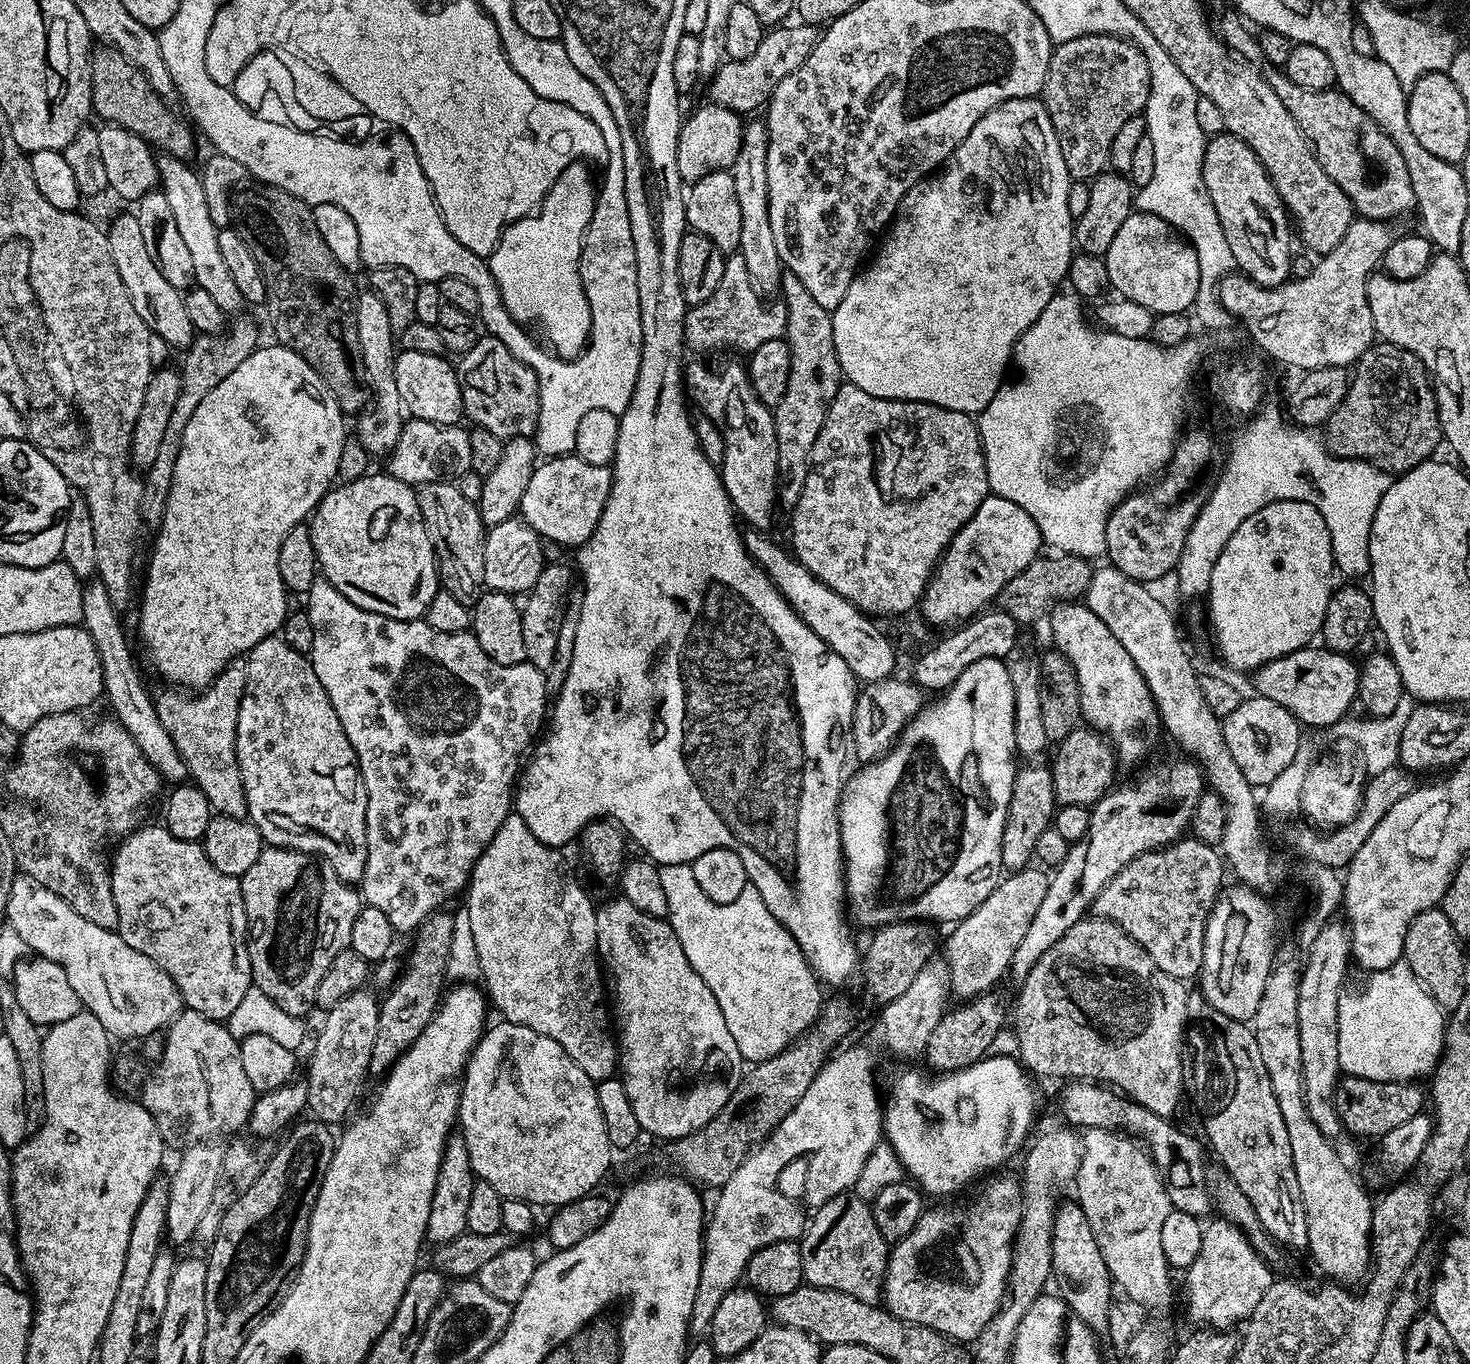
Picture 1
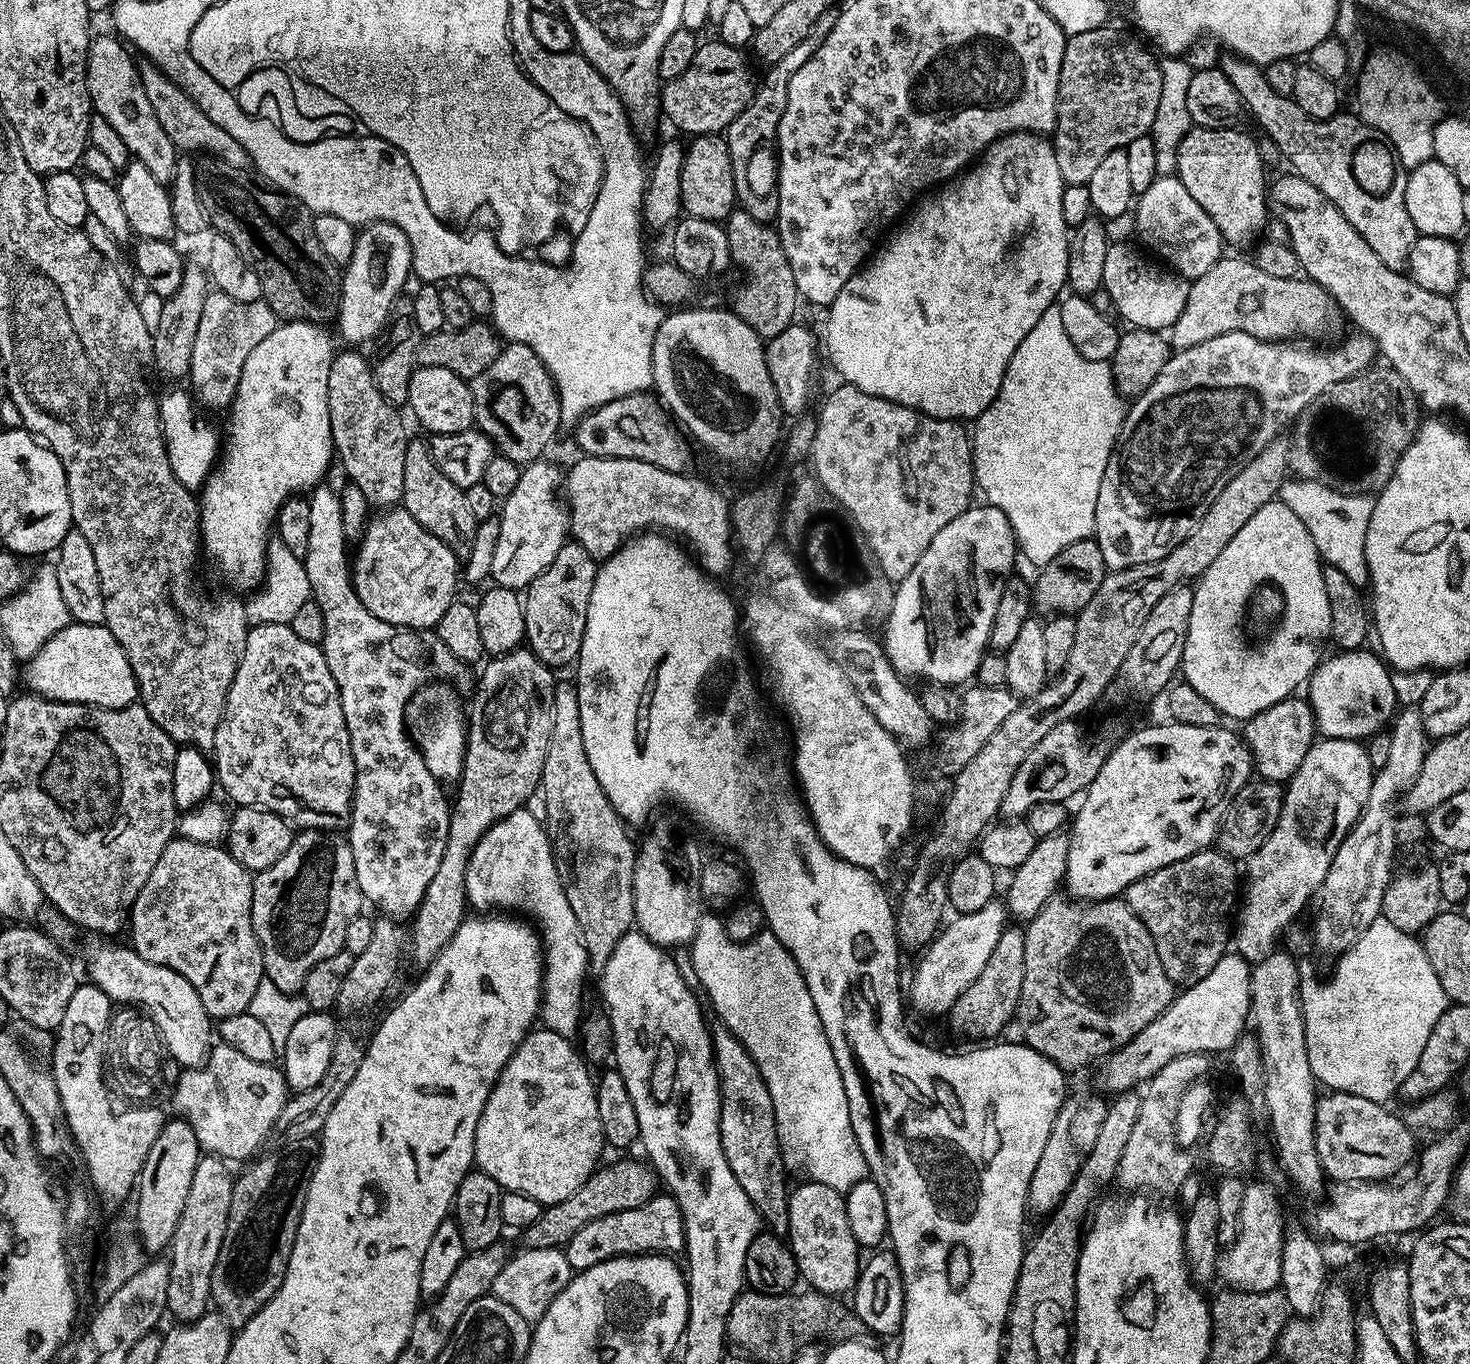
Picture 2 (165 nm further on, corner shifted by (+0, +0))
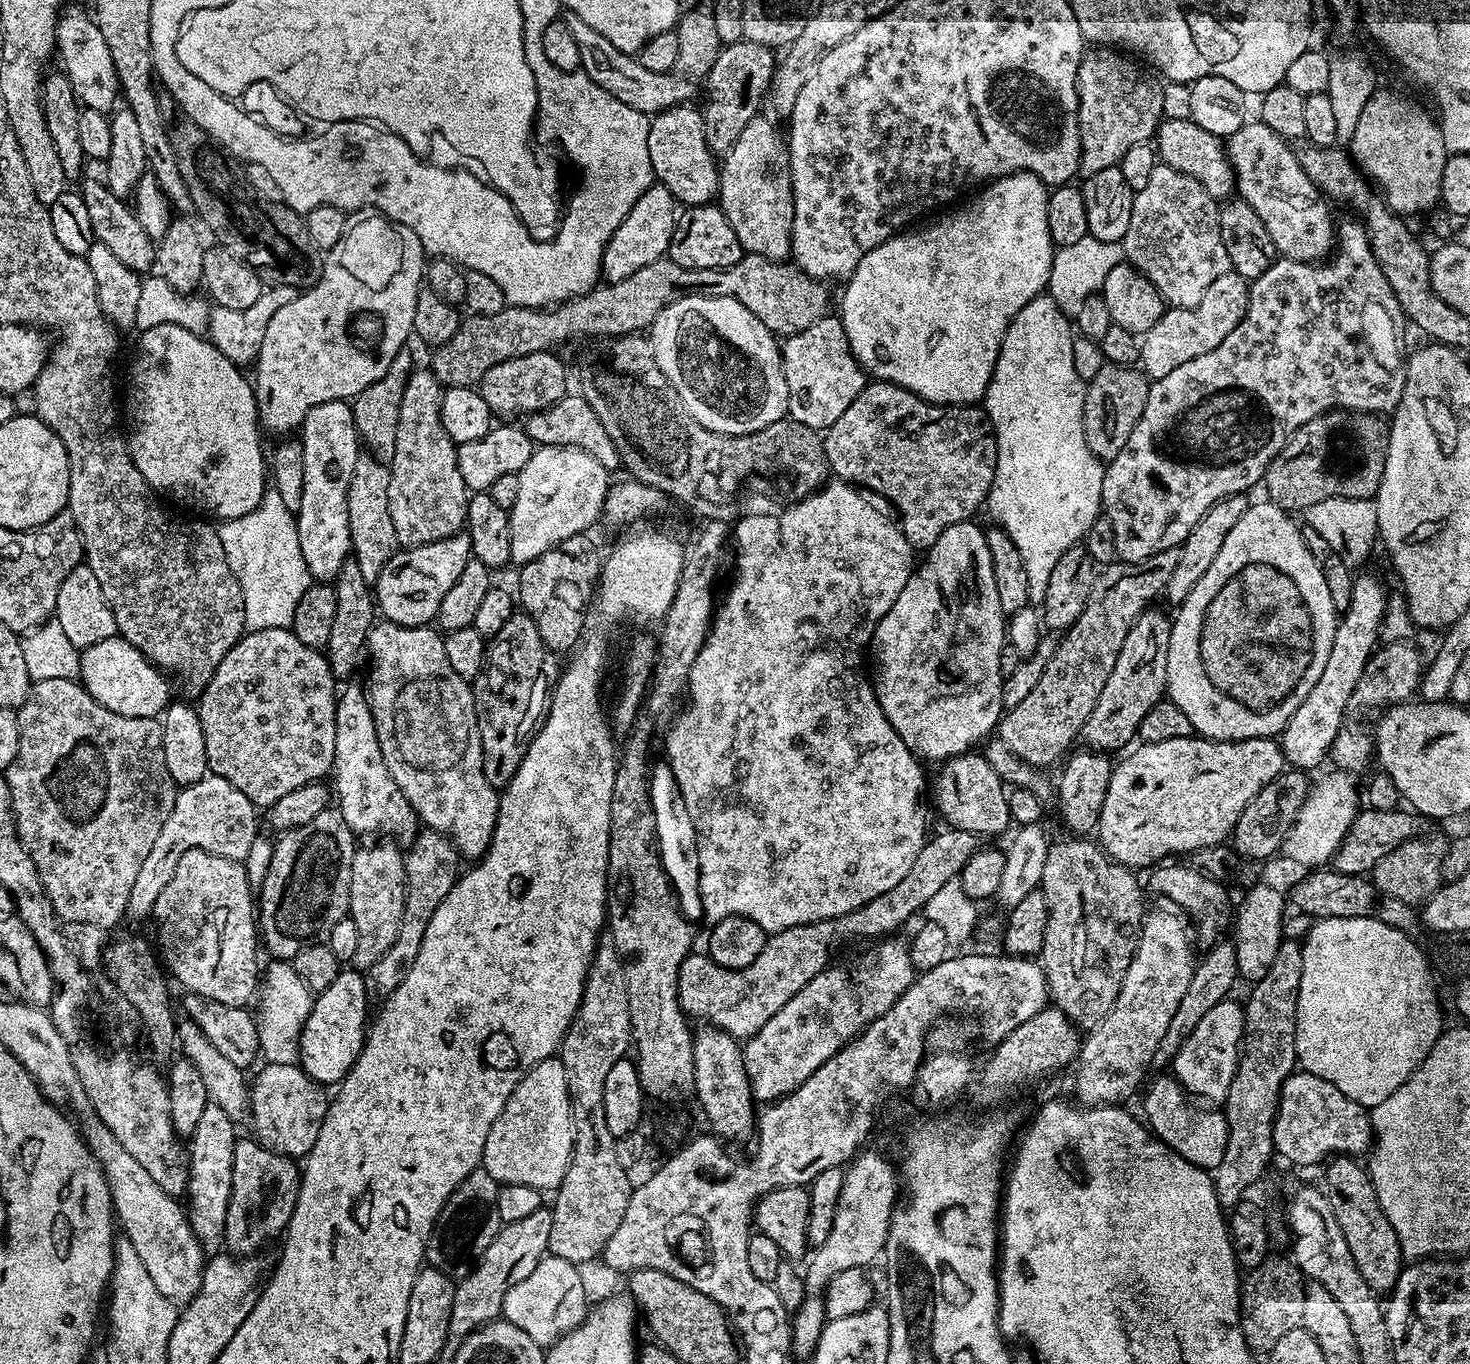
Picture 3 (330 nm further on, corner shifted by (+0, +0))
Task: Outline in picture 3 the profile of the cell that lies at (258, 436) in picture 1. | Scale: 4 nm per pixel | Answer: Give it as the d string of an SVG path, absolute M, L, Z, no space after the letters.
M357 208L356 211L347 213L347 217L344 236L338 242L338 246L331 248L324 256L324 269L318 282L311 288L301 291L300 296L294 298L294 302L282 306L282 310L278 310L278 314L274 314L274 318L270 318L266 338L262 338L262 350L254 361L254 369L256 368L254 391L256 393L256 410L261 425L267 431L269 428L272 432L284 432L280 434L295 433L303 425L306 414L310 414L310 410L314 410L314 406L331 400L351 401L358 394L362 394L362 390L366 390L366 386L378 382L378 378L387 374L394 358L409 343L408 336L410 340L413 335L414 302L418 302L418 294L426 280L426 253L418 234L414 234L414 230L410 230L410 226L402 226L398 222L394 222L377 208Z

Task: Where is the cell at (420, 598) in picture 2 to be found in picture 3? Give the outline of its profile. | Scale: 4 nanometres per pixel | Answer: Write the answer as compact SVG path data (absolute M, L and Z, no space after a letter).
M467 534L448 536L417 548L397 550L374 585L378 612L389 624L423 628L437 619L439 607L450 588L458 582L468 560L473 559Z

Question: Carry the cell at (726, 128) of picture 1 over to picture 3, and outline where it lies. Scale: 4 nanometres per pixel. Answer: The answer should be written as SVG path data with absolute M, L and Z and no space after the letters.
M653 182L630 206L630 214L622 218L622 226L614 230L606 250L602 254L600 270L603 279L609 284L622 282L622 278L630 278L630 274L642 270L642 266L650 266L650 262L665 259L672 235L676 229L678 205L676 199L659 182Z

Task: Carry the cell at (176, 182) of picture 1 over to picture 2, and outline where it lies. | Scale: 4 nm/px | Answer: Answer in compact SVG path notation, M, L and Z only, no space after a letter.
M100 36L88 45L88 93L92 99L92 110L95 115L106 118L114 126L118 138L128 147L129 157L142 166L147 166L150 174L158 178L165 186L171 185L172 176L176 173L178 149L166 130L158 123L158 117L142 90L142 78L137 61L132 61L133 53L127 52L125 41L112 36Z

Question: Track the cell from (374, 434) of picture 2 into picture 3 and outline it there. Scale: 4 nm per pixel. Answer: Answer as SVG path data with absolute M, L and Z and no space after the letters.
M361 454L354 462L354 474L350 478L350 490L346 498L346 510L350 518L351 557L362 569L362 578L375 585L377 578L392 555L398 550L394 521L390 518L390 474L391 467L375 460L373 456Z

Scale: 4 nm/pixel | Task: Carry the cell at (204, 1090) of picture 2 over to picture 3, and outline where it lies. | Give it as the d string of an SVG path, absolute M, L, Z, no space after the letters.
M265 1063L264 1069L250 1084L250 1124L256 1127L255 1139L266 1148L283 1156L307 1157L308 1151L318 1142L318 1130L328 1113L330 1096L325 1085L310 1078L304 1069L291 1064L278 1066Z

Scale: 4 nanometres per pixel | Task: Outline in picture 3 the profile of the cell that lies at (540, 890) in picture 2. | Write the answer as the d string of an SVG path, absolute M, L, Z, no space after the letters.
M387 622L377 623L368 636L366 652L370 660L372 656L372 669L368 672L368 684L366 683L368 705L372 711L374 726L378 734L378 746L382 746L382 758L386 758L386 770L390 770L394 782L398 782L402 794L406 794L406 798L410 802L410 806L415 810L417 817L419 817L423 823L425 820L425 822L428 823L425 825L427 825L431 831L440 832L444 836L450 836L452 838L452 845L460 851L461 857L463 857L465 861L479 861L484 853L488 851L488 847L492 841L494 826L498 818L500 792L493 784L486 782L486 774L482 770L482 738L478 730L476 703L472 697L472 688L470 687L469 681L463 680L458 674L454 674L454 670L446 658L444 636L432 626L411 628L410 626L402 626L401 624L389 624Z

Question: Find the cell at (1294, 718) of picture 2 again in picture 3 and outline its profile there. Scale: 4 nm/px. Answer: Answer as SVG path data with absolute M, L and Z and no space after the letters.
M1357 575L1353 579L1350 606L1339 617L1334 646L1330 646L1330 658L1326 658L1326 670L1322 670L1322 678L1314 682L1314 690L1302 698L1302 706L1290 714L1278 737L1284 759L1293 769L1313 770L1329 759L1334 738L1338 738L1338 730L1344 727L1344 711L1350 702L1350 694L1354 694L1354 686L1358 686L1358 678L1362 678L1368 659L1381 639L1387 602L1386 589L1380 585L1378 577Z

